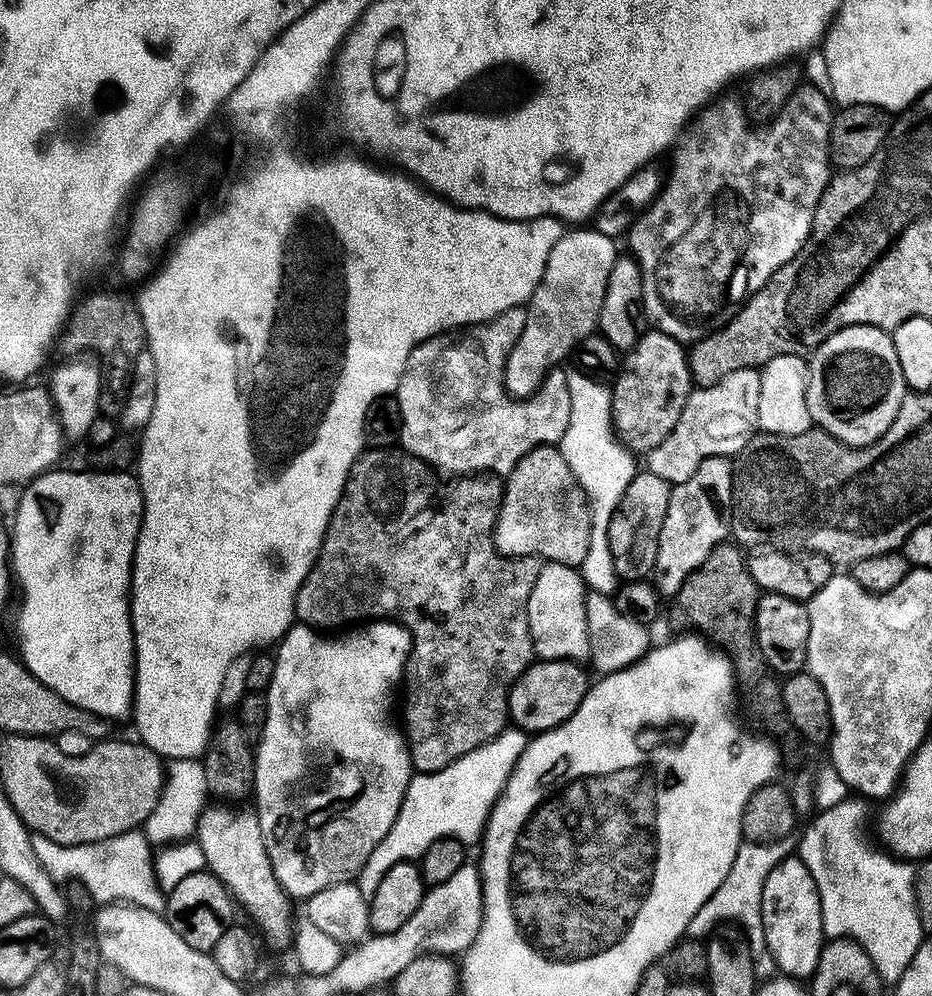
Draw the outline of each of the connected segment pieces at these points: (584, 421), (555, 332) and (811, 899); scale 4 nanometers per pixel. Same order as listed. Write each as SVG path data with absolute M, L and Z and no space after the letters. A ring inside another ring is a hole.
M572 370L568 372L570 386L570 422L566 426L566 434L562 434L559 442L560 452L565 456L574 478L588 496L590 512L590 546L585 561L580 564L584 583L593 592L605 594L615 593L618 587L616 567L610 554L608 527L614 510L624 497L626 486L637 474L637 457L626 454L626 449L616 437L616 429L612 426L612 394L601 381L592 380L589 376Z
M576 226L568 231L550 250L542 278L526 305L526 326L506 358L504 388L511 397L533 396L545 376L571 357L578 342L597 331L607 279L618 257L617 241L592 226Z
M787 856L768 874L762 890L761 918L767 950L777 969L792 979L809 979L816 972L826 937L817 883L798 856Z

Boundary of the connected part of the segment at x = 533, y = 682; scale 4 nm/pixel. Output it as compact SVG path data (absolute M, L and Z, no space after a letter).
M537 659L529 664L527 670L512 683L512 689L508 691L509 721L515 727L529 734L549 732L551 728L556 728L562 722L566 722L570 718L570 714L574 714L574 710L578 710L582 698L586 698L590 687L590 679L588 680L589 669L587 667L584 669L584 667L583 663L574 660Z

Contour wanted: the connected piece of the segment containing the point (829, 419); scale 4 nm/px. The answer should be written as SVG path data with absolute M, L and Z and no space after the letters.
M855 324L826 338L811 356L807 361L808 385L804 393L813 425L831 434L835 440L841 440L849 448L861 448L882 438L882 434L890 430L898 414L898 406L902 406L906 395L902 366L898 366L898 350L894 350L891 335L885 329L869 324Z

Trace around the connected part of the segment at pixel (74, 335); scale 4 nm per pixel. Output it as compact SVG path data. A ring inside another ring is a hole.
M96 292L93 294L93 296L88 297L86 300L81 299L79 301L79 304L75 307L75 310L73 311L62 335L59 337L58 340L58 348L61 348L62 351L65 352L65 357L72 358L75 357L77 354L83 353L80 352L83 350L83 348L89 348L92 353L95 354L98 357L99 363L102 365L102 388L103 391L100 393L100 411L103 413L103 415L106 417L112 416L112 418L119 417L120 411L121 411L121 405L122 401L125 399L126 396L126 390L124 390L124 387L127 386L128 380L130 382L130 358L133 358L138 354L140 350L142 350L144 347L146 347L148 343L148 335L146 334L146 326L144 325L144 318L142 314L140 313L140 306L139 303L135 299L132 300L128 296L123 296L120 292Z

